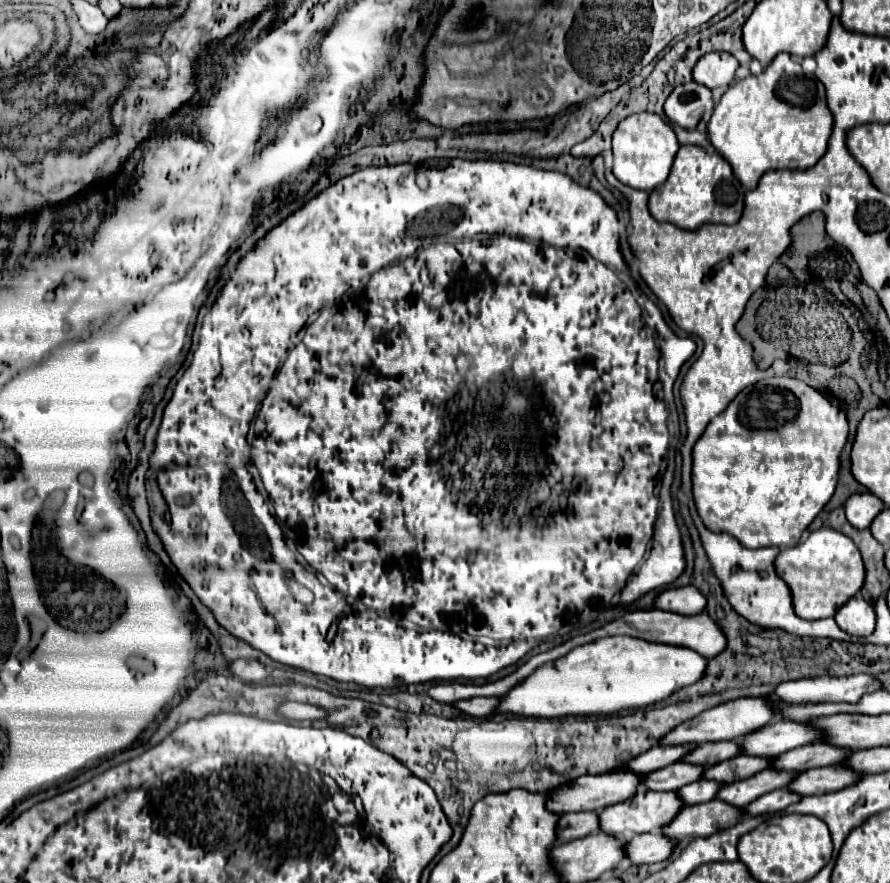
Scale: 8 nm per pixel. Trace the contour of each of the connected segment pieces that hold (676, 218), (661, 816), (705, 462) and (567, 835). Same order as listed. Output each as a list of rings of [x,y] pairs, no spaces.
[[[682,146],[666,184],[650,194],[650,212],[658,222],[670,222],[684,230],[696,230],[702,224],[736,224],[744,212],[744,194],[744,186],[718,152]]]
[[[640,788],[630,800],[622,804],[612,804],[610,808],[604,808],[600,812],[600,830],[612,836],[620,836],[626,830],[644,834],[644,832],[660,832],[662,826],[670,824],[674,816],[682,810],[682,800],[678,800],[676,792],[646,792],[646,788]]]
[[[774,376],[762,382],[756,382],[748,388],[744,388],[726,408],[726,412],[718,414],[702,434],[702,438],[694,446],[694,466],[692,466],[692,484],[694,484],[694,500],[700,518],[704,520],[706,528],[712,532],[726,532],[732,534],[744,548],[766,548],[766,546],[796,546],[800,542],[802,532],[812,524],[812,520],[820,514],[820,510],[826,506],[826,502],[832,498],[838,482],[838,470],[840,470],[840,454],[848,440],[848,418],[842,410],[838,410],[834,404],[830,404],[820,392],[810,388],[808,384],[790,378],[790,376]]]
[[[574,812],[562,814],[558,824],[558,842],[570,842],[574,838],[582,838],[586,834],[598,832],[598,814],[594,812]]]

